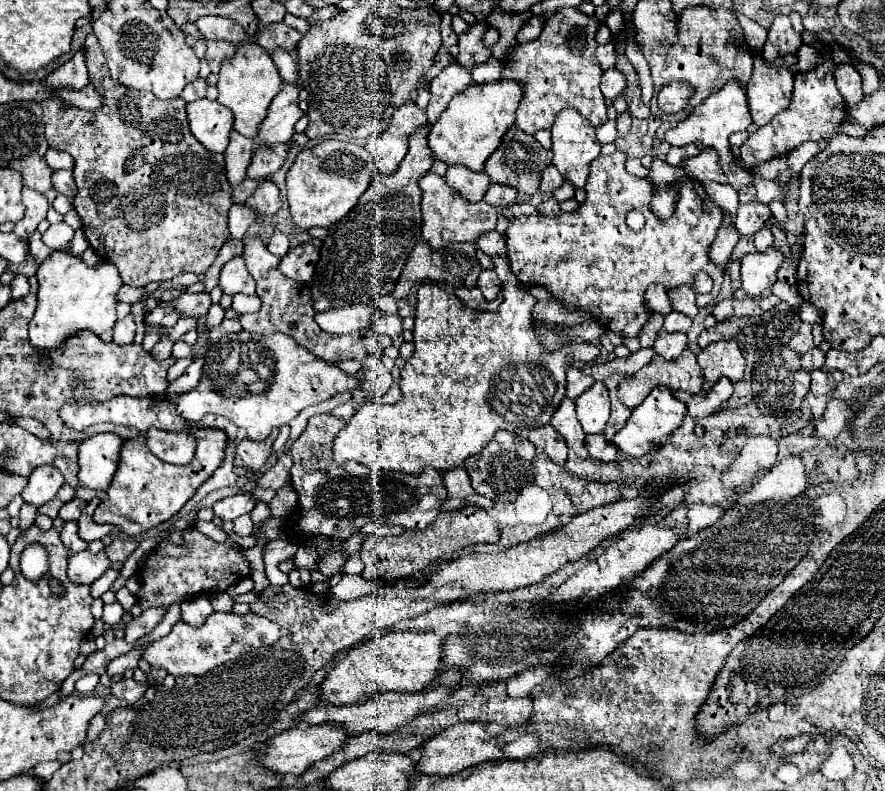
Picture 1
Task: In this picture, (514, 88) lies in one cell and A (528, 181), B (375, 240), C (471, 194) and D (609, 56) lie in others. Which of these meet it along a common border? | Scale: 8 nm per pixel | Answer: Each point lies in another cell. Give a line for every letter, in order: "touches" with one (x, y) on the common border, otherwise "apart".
A: touches (496, 147)
B: touches (429, 144)
C: touches (465, 167)
D: apart

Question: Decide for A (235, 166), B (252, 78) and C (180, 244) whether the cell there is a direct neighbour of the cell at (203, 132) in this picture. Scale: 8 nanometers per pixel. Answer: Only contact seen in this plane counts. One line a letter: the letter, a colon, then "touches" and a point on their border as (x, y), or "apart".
A: touches (228, 141)
B: touches (229, 109)
C: touches (195, 136)

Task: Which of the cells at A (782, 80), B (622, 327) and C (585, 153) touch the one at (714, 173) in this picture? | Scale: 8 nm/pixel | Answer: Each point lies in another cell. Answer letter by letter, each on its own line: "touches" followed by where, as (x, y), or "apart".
A: apart
B: touches (696, 178)
C: apart

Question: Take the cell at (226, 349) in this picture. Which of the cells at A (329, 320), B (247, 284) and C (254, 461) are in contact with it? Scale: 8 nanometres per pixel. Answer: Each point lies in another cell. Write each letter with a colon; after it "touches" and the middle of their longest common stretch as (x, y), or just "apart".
A: apart
B: apart
C: touches (262, 439)

